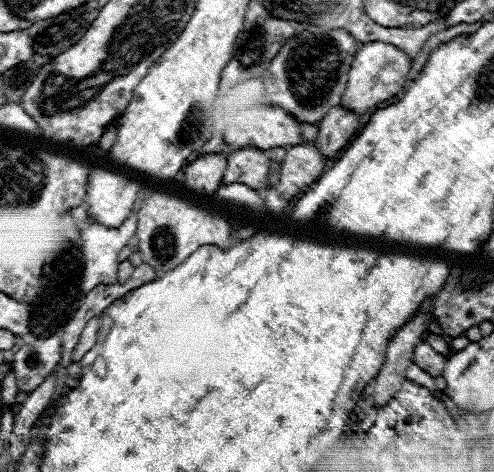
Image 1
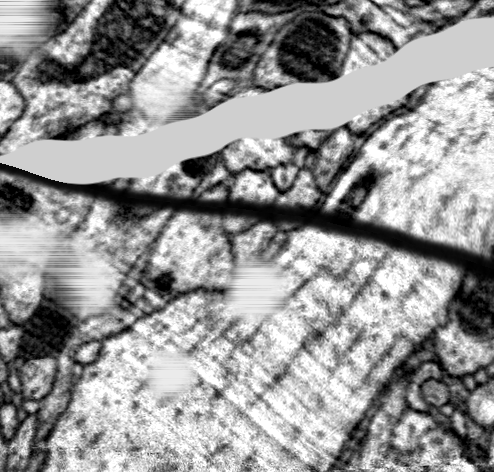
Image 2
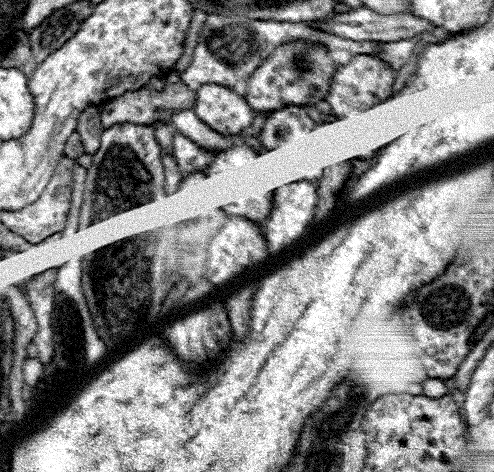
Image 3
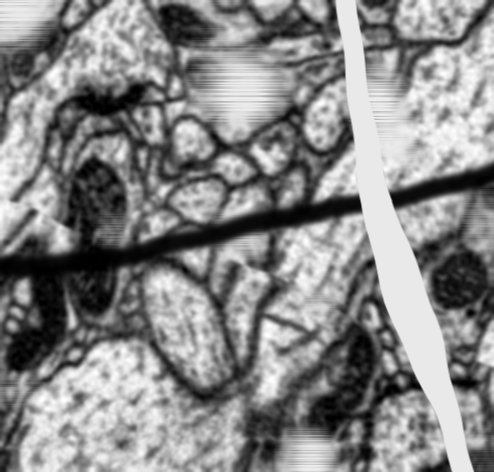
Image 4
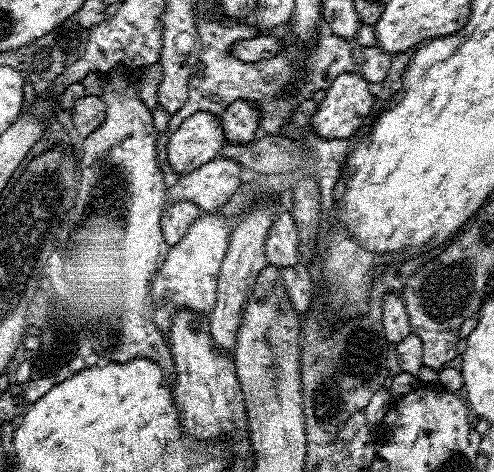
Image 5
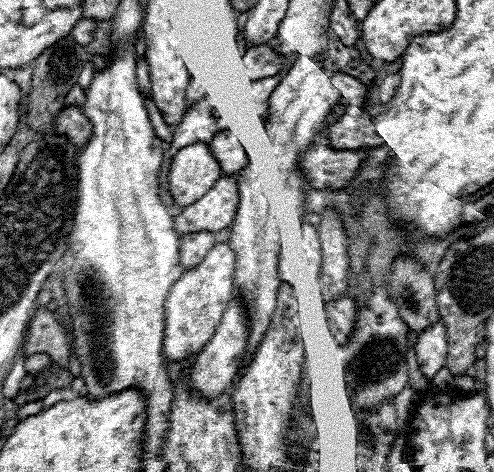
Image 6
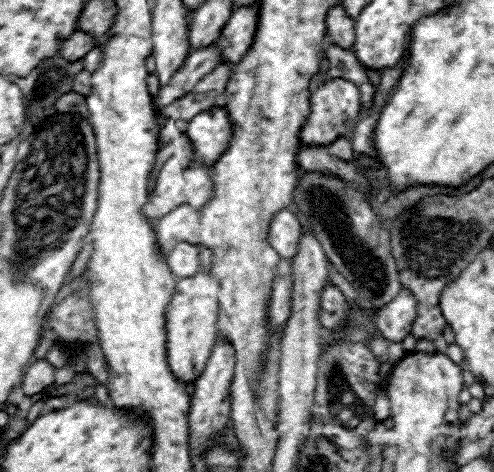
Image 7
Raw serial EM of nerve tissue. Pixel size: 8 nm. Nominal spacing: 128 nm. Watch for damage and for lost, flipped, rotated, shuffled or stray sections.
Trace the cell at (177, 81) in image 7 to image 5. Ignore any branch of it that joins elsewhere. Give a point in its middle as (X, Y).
(253, 51)

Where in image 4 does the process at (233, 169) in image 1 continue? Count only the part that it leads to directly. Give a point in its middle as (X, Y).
(200, 201)

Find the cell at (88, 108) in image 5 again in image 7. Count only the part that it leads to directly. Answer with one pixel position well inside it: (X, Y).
(73, 103)

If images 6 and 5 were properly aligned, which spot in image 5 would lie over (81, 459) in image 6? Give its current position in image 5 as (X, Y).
(98, 436)

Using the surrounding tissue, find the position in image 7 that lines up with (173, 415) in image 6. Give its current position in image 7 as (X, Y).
(190, 417)

